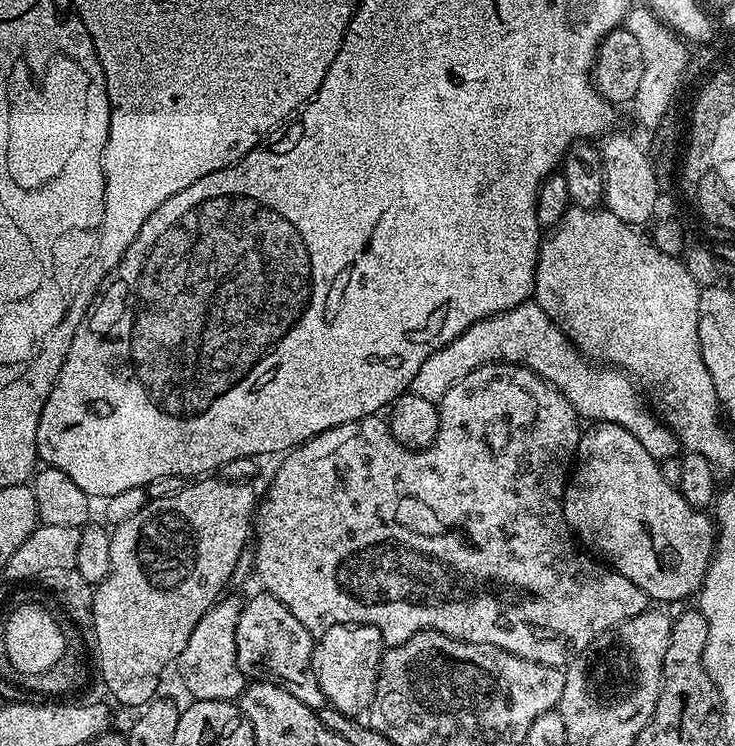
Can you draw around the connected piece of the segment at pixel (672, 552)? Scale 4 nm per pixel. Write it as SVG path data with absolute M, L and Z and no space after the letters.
M596 422L581 431L574 467L564 490L564 521L577 541L585 540L597 557L614 566L622 578L630 578L638 590L648 595L649 601L695 597L704 585L708 563L716 550L717 525L707 511L690 506L690 502L678 494L640 496L639 486L632 484L632 448L634 444L628 431L617 424Z

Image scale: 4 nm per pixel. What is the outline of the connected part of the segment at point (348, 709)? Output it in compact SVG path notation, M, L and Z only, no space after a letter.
M339 624L319 633L312 649L312 669L325 701L344 715L359 717L367 713L376 693L380 659L385 651L382 634L369 624Z

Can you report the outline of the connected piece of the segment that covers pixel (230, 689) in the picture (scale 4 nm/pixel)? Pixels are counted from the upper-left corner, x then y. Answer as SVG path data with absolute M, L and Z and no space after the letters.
M234 596L221 597L202 616L194 628L186 648L176 663L187 692L195 700L202 701L235 701L248 685L248 677L237 660L237 624L241 616L243 601Z

